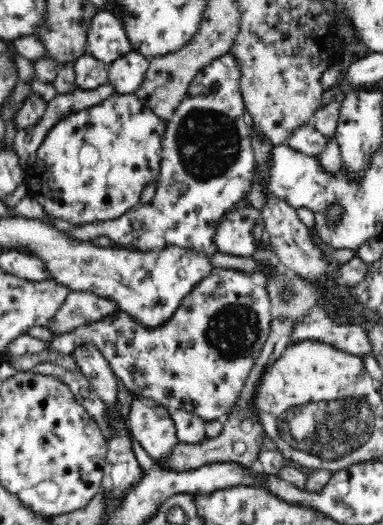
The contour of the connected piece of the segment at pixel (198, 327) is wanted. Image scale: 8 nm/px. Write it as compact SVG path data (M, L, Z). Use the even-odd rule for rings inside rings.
M214 267L212 275L202 279L194 289L181 301L181 304L174 310L174 313L169 317L168 321L161 323L159 326L146 326L134 316L130 316L128 312L119 310L114 315L104 317L102 321L96 321L96 323L90 323L90 325L82 325L72 331L72 333L64 333L64 335L56 335L53 337L53 349L56 349L60 354L69 354L71 351L84 342L92 342L100 351L104 354L106 360L108 360L109 366L112 368L116 377L124 383L130 392L135 395L152 398L154 401L162 404L167 408L182 409L188 413L197 415L200 419L207 420L219 420L222 421L232 410L237 402L238 396L242 391L245 381L252 371L252 367L256 365L256 359L262 353L264 349L264 343L270 335L270 321L271 321L271 301L269 300L268 294L258 283L254 283L254 279L246 272L240 272L232 269L222 269L221 267Z

